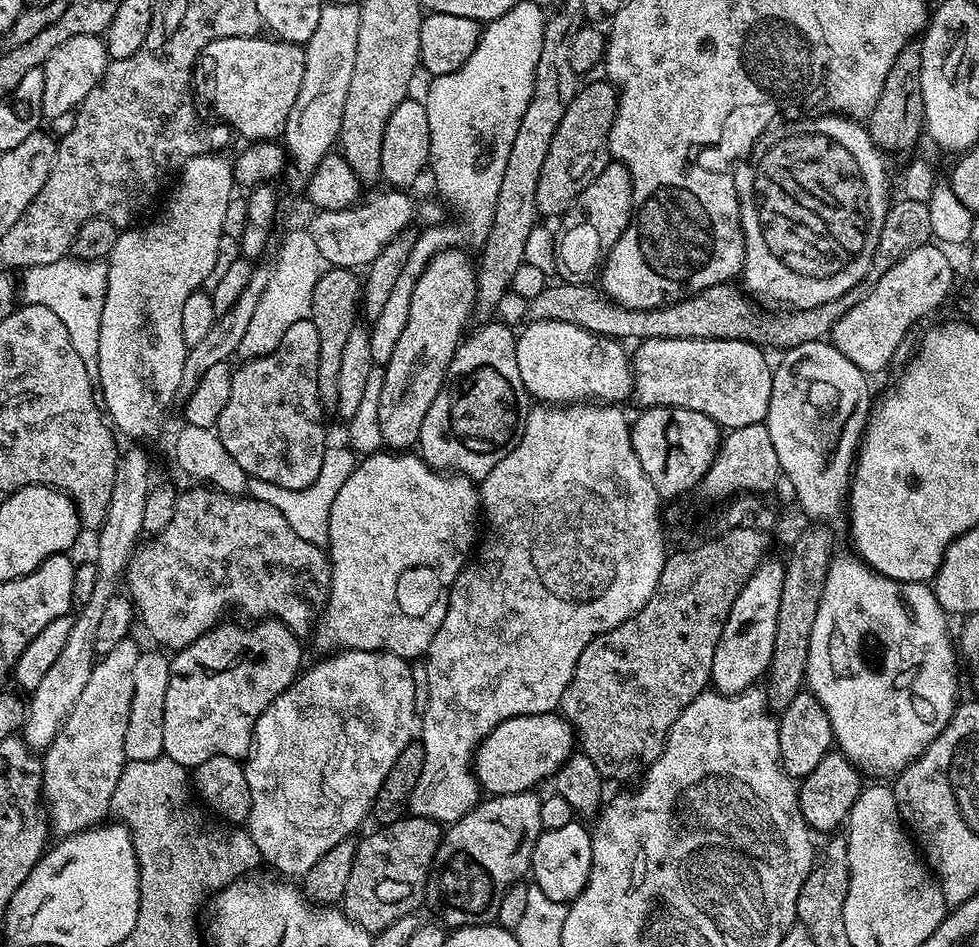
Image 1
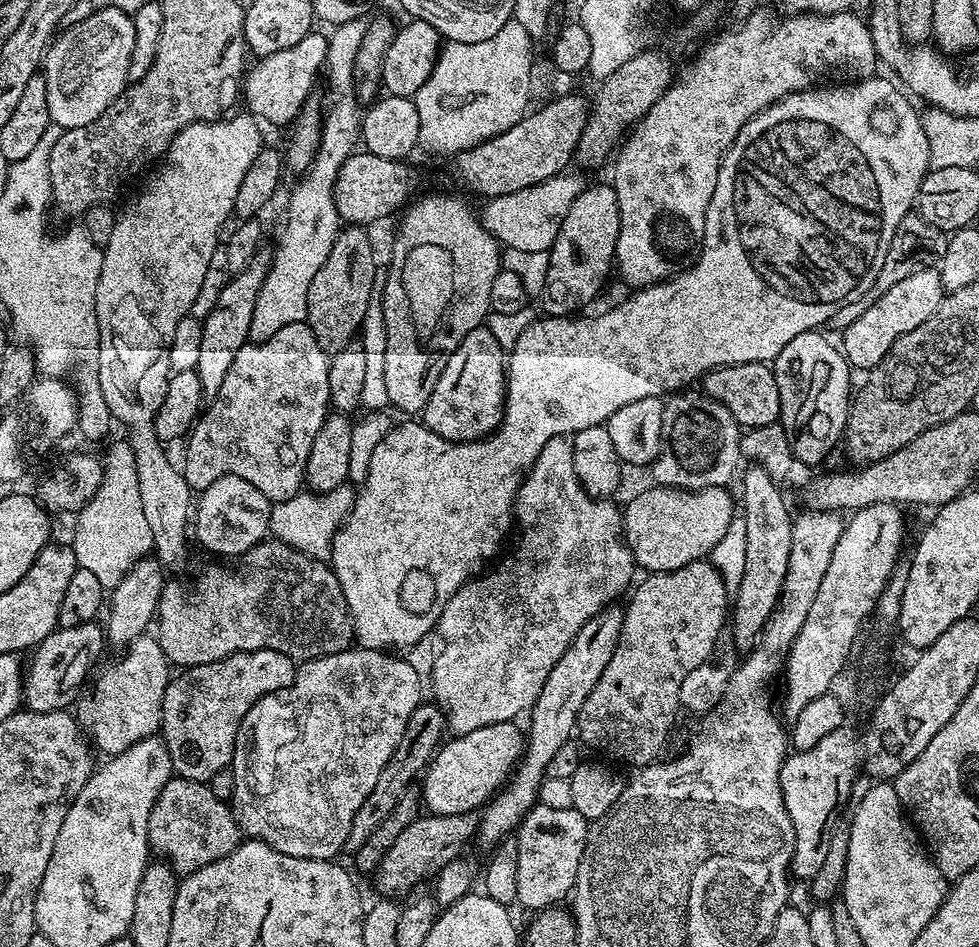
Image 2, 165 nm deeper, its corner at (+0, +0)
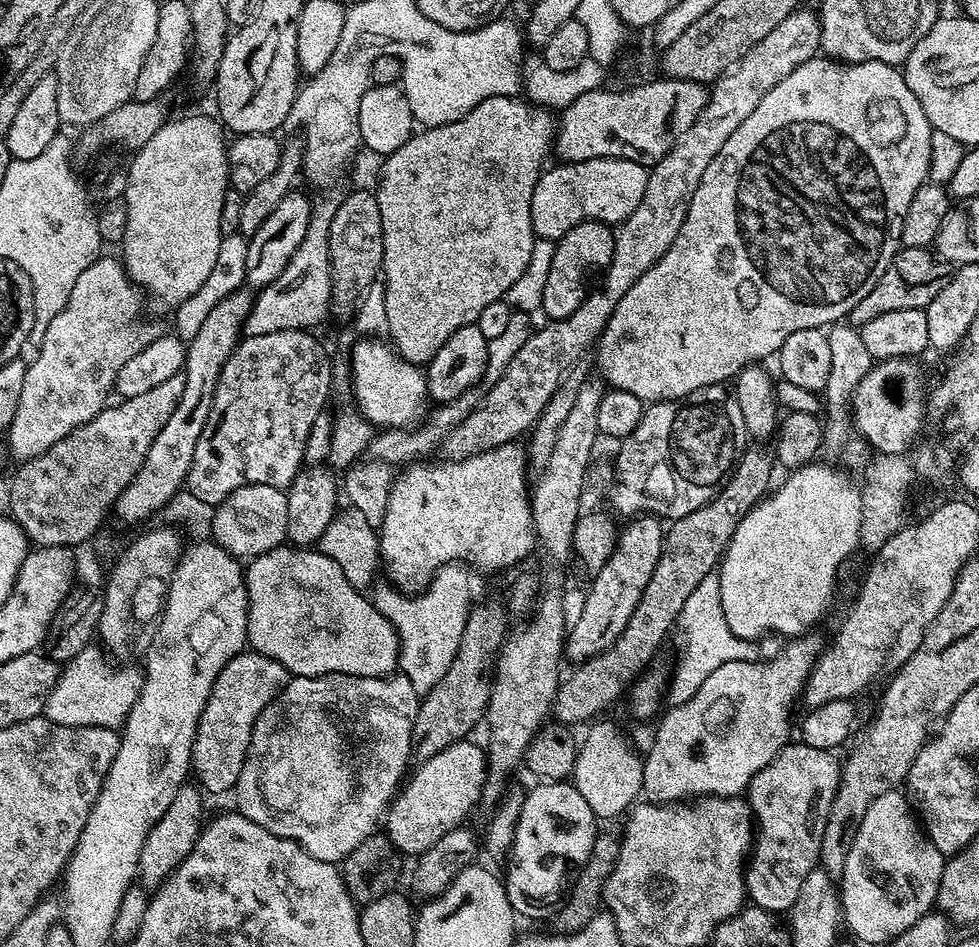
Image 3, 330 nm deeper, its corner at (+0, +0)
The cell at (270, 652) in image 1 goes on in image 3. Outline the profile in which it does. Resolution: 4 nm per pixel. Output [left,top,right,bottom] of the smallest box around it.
[190,650,290,796]

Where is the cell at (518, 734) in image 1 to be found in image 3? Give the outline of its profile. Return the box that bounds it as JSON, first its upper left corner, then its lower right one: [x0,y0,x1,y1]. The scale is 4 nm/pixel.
[386,738,486,858]

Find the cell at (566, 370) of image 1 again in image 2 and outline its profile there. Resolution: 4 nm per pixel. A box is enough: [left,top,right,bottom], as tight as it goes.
[330,74,930,650]

